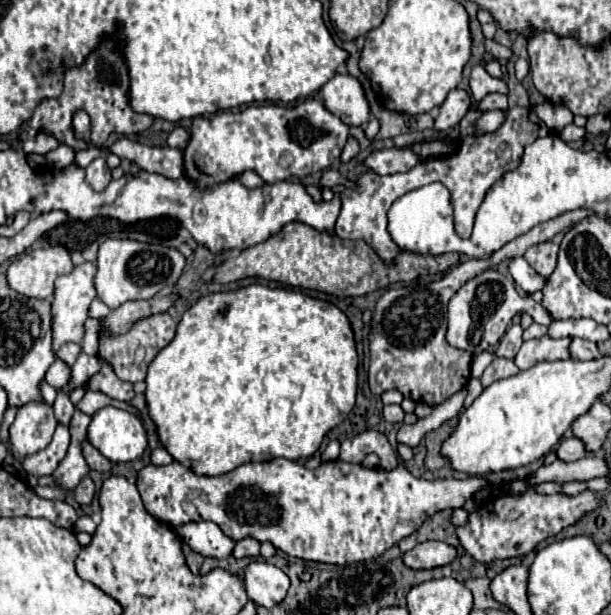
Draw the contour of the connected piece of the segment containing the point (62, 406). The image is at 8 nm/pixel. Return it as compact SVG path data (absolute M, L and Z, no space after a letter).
M60 389L58 397L54 401L54 415L56 415L58 423L68 425L68 421L72 419L72 413L74 413L74 405L72 405L70 397L68 397L68 393L64 389Z

